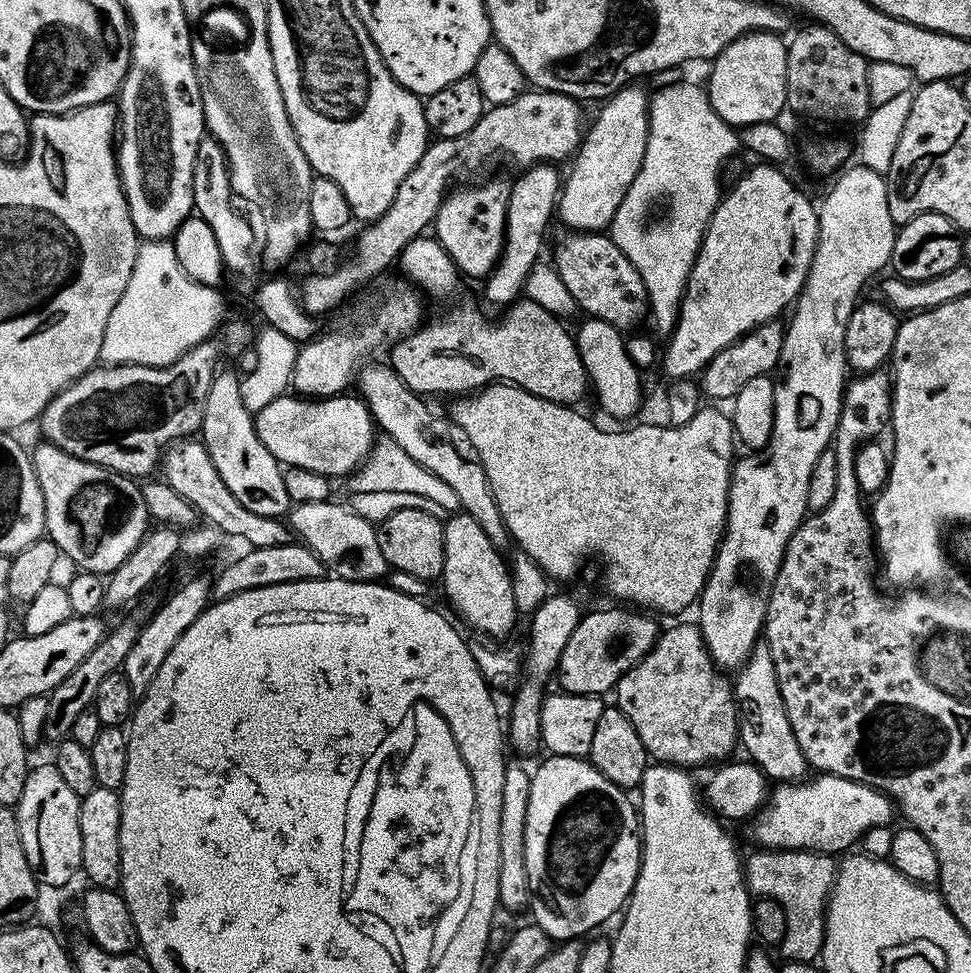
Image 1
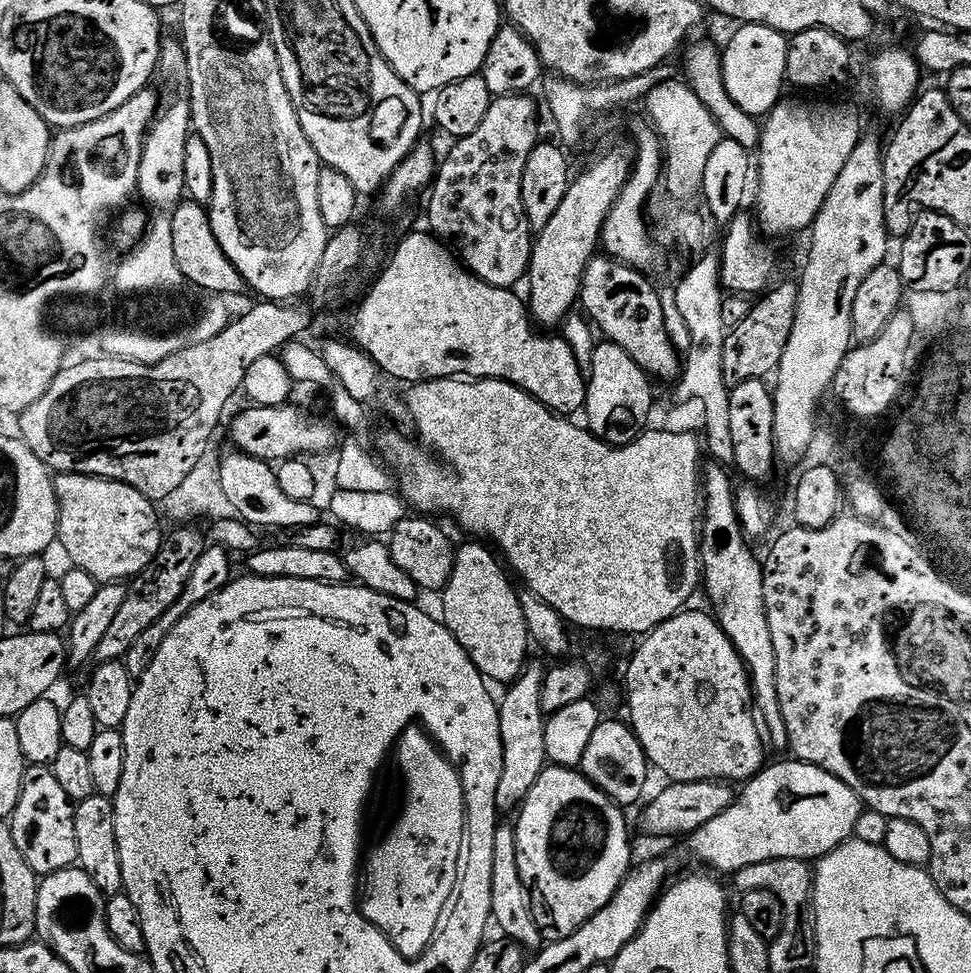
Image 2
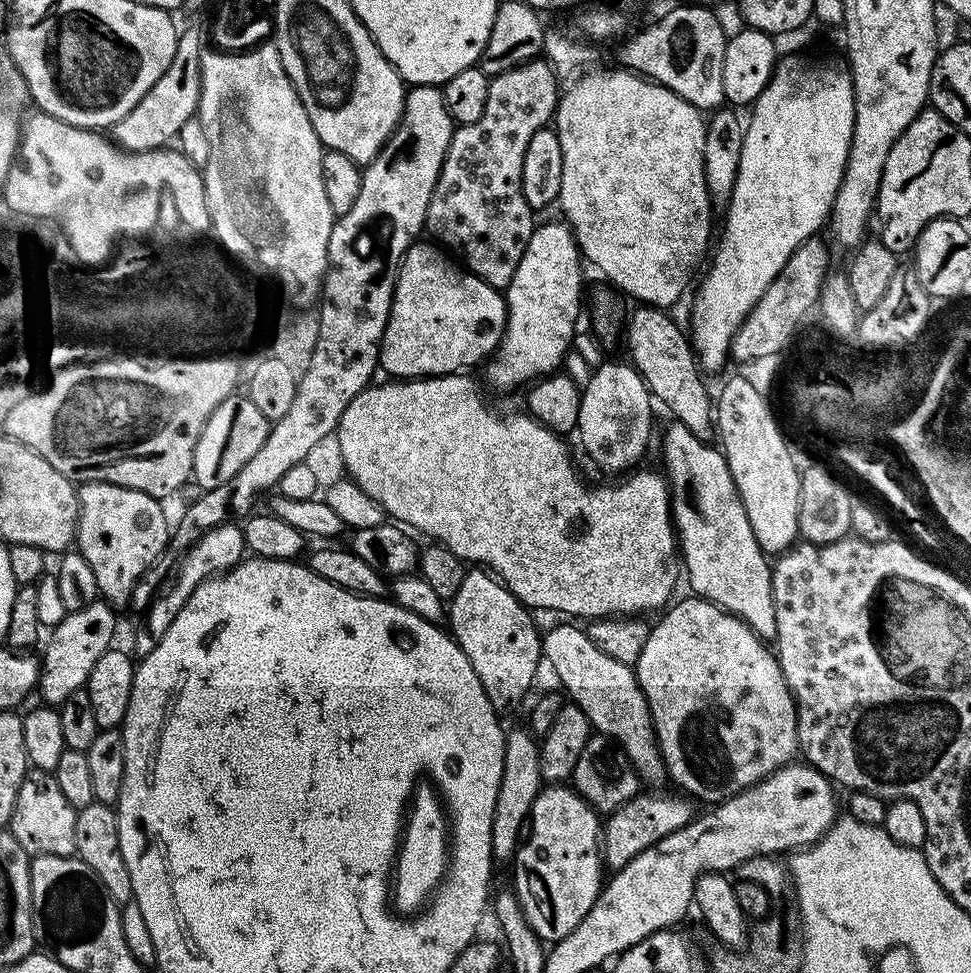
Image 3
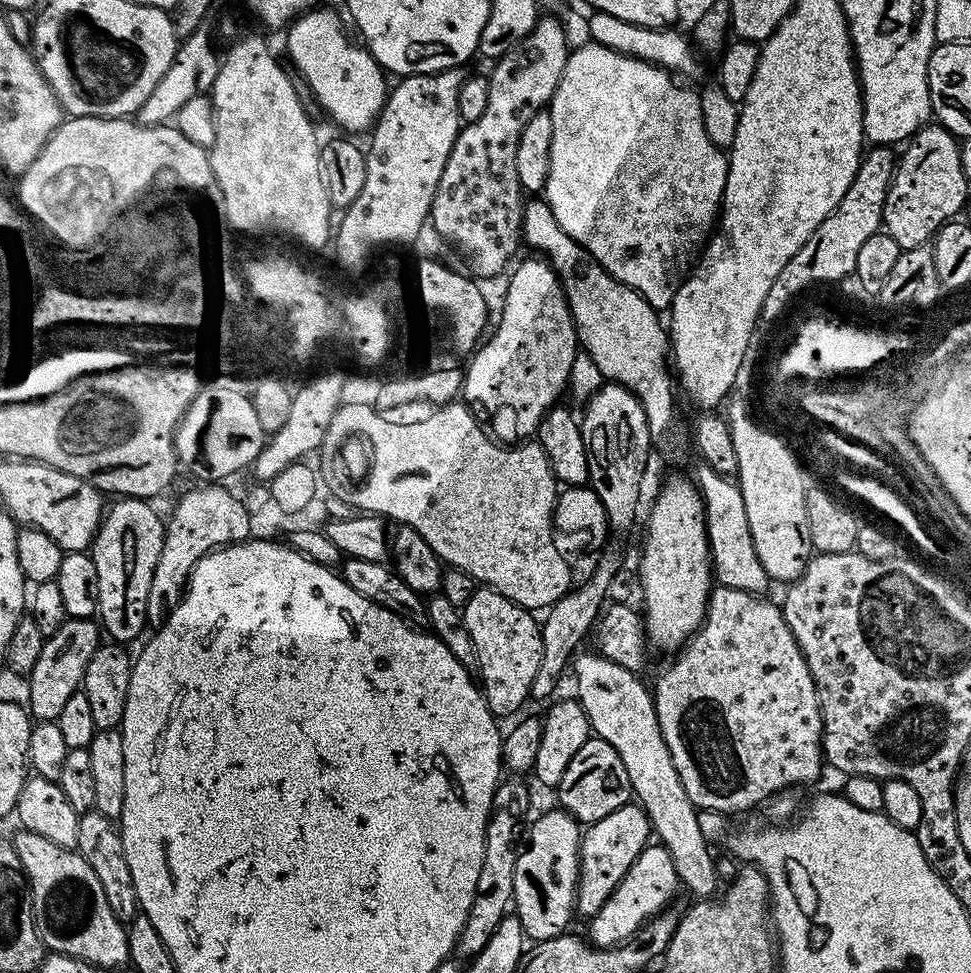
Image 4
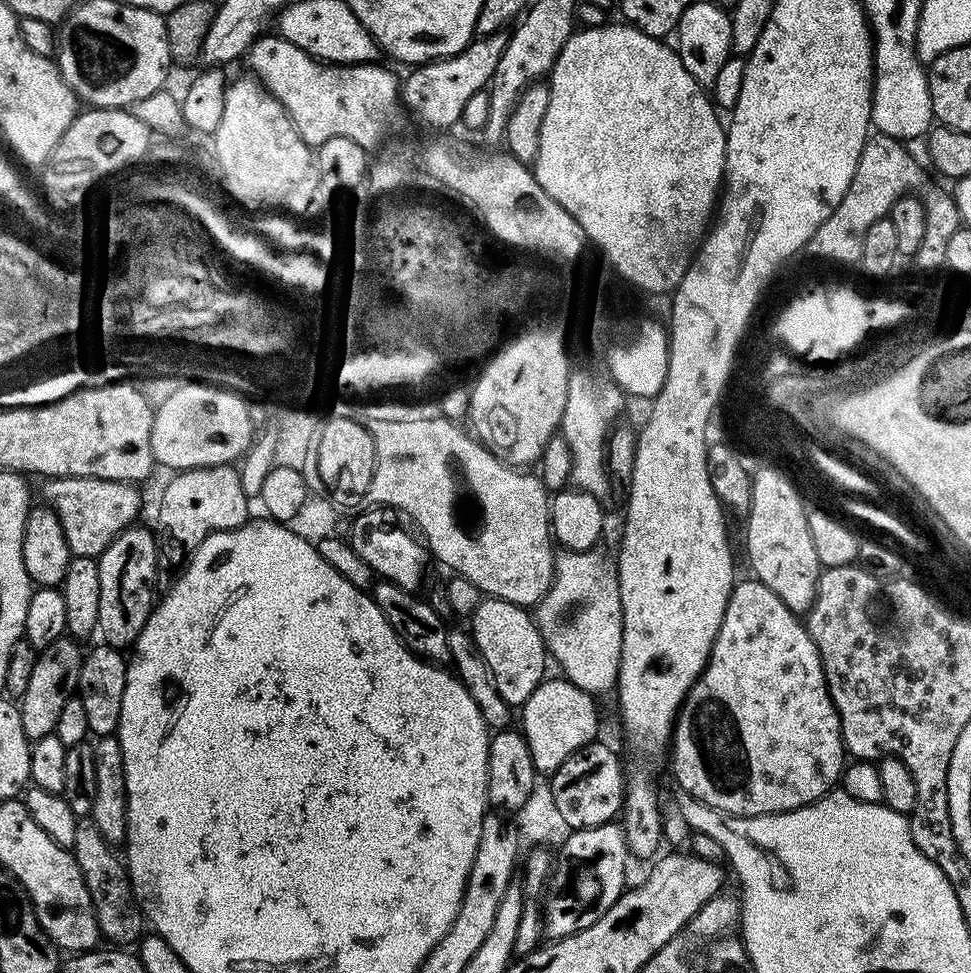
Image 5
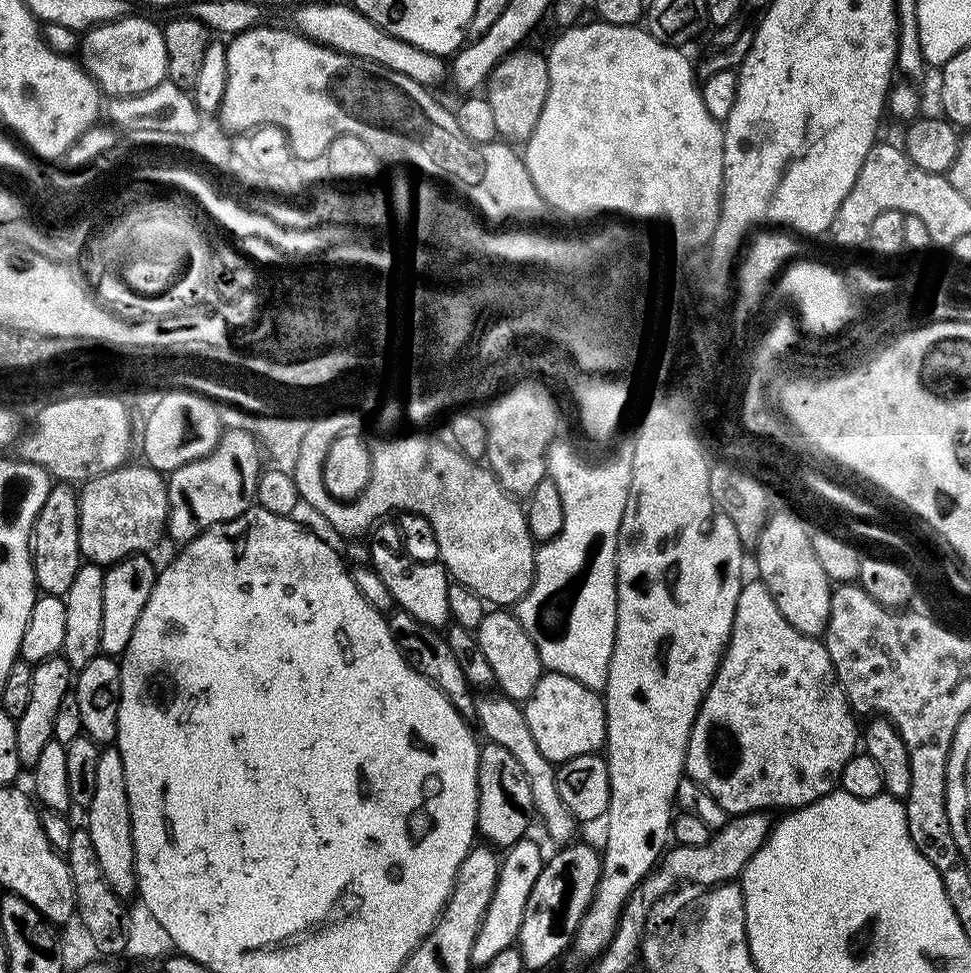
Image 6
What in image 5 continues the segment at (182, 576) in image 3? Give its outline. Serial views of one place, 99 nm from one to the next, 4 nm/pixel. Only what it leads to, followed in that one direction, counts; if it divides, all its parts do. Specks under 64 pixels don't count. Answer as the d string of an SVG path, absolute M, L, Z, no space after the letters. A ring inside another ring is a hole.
M227 464L180 470L173 476L176 477L165 486L160 496L154 535L159 555L180 566L210 534L225 532L246 523L249 519L248 497L242 492L239 471Z

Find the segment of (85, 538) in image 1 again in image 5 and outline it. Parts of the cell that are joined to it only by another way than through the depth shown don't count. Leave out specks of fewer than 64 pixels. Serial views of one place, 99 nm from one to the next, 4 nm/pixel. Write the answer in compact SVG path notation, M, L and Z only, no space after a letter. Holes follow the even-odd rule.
M133 526L118 534L118 538L114 538L114 542L110 542L110 546L106 546L104 553L98 557L98 636L111 648L121 650L131 649L135 645L138 634L142 634L142 626L146 626L150 618L157 595L156 538L151 527L140 527Z

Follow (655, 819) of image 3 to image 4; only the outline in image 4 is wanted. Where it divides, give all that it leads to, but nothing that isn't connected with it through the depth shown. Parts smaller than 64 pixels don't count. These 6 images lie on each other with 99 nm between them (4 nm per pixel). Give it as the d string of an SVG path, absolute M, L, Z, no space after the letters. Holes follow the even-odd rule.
M635 802L622 805L618 810L614 810L614 814L606 814L606 818L583 829L580 838L580 877L576 879L574 912L577 917L591 918L598 914L598 910L602 910L606 898L614 894L626 870L630 870L640 851L649 847L652 835L652 824L648 815Z

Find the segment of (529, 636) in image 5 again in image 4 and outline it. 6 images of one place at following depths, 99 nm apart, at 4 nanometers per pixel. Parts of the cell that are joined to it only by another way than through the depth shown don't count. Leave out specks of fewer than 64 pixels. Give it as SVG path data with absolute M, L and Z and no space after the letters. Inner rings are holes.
M487 586L477 587L462 611L466 630L470 630L470 642L474 642L478 680L482 685L484 700L493 716L515 717L515 712L524 703L529 703L534 676L543 658L541 625L532 617L535 615L529 609L518 606Z

